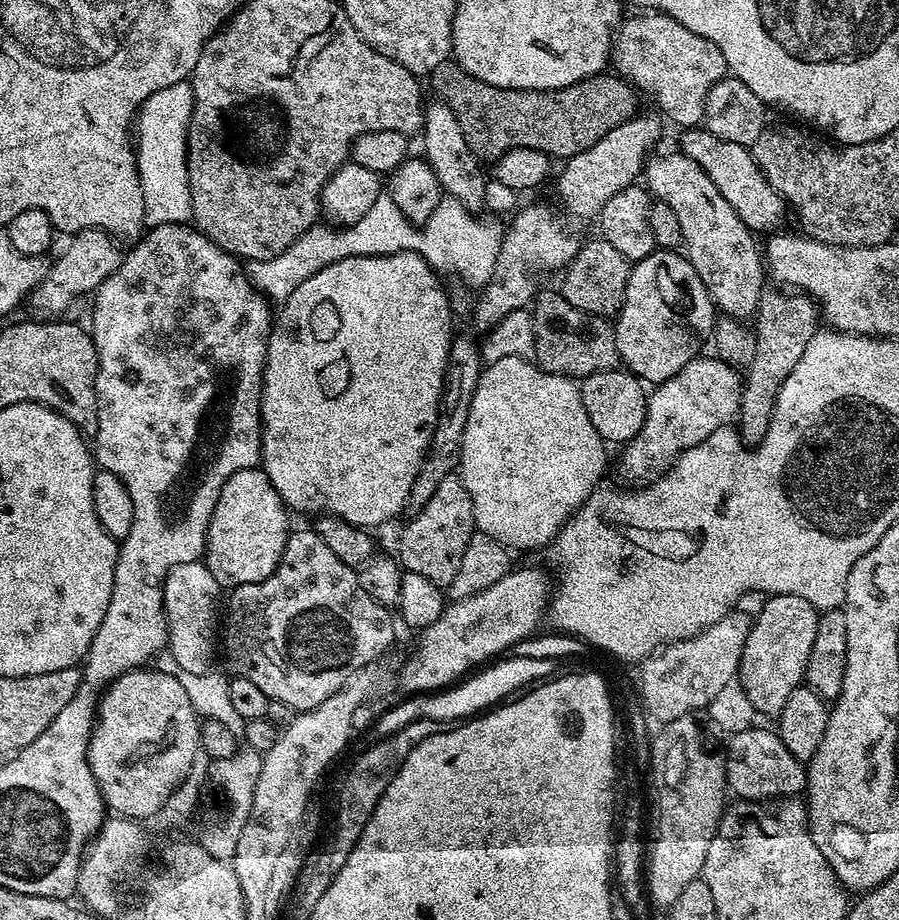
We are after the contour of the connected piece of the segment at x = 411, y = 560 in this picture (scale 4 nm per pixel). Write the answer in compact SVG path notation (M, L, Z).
M456 474L442 478L442 482L438 482L438 490L434 490L434 498L430 498L430 502L426 502L426 506L415 515L400 532L398 563L401 569L422 574L422 578L430 578L430 582L438 586L454 582L462 550L466 550L470 538L477 531L474 506L464 481Z

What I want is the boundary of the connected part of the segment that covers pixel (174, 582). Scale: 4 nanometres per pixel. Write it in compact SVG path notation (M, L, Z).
M179 564L164 579L164 613L168 619L167 647L178 660L182 670L190 674L205 674L212 664L212 651L218 648L218 616L216 603L222 585L210 574L207 564Z

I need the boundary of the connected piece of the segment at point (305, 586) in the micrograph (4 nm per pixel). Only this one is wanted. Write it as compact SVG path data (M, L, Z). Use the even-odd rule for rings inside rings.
M311 527L304 528L301 532L293 531L289 535L278 566L265 580L257 584L237 584L231 592L232 597L228 600L228 617L225 620L223 617L222 620L222 652L224 648L224 660L228 663L229 673L232 676L250 678L250 682L254 682L254 686L258 686L258 690L262 690L262 694L266 694L269 700L286 702L286 706L290 706L296 714L317 708L319 704L326 702L326 698L330 698L330 694L338 691L353 674L375 665L375 660L391 646L392 639L396 636L396 628L392 625L393 613L378 602L374 602L374 598L370 598L370 594L362 590L357 569L346 566L346 562L342 562L342 558L338 558L338 554L334 554L334 550L330 550L330 546L326 546L326 542L322 542L320 535Z

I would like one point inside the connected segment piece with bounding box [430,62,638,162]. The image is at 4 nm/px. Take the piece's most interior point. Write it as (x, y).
(494, 119)

